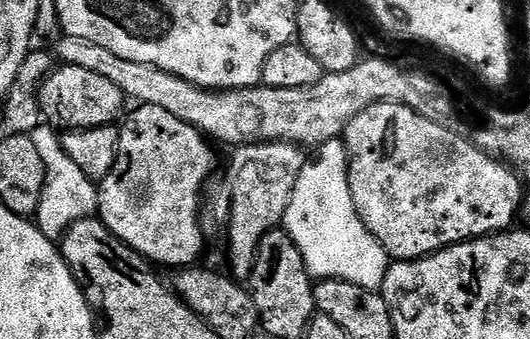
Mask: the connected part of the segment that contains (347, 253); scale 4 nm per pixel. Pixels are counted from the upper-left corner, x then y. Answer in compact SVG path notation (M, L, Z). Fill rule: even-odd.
M342 139L328 141L317 148L313 155L304 165L296 181L296 189L292 189L284 230L292 237L296 249L300 249L306 272L315 280L339 279L360 285L365 291L377 292L391 260L356 213L345 142Z

